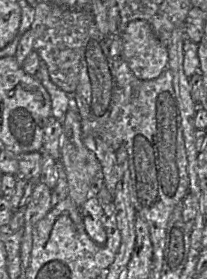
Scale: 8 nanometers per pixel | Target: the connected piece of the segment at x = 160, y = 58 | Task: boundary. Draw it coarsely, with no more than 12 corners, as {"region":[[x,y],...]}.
{"region":[[150,22],[122,34],[126,62],[140,80],[168,68],[168,49]]}

